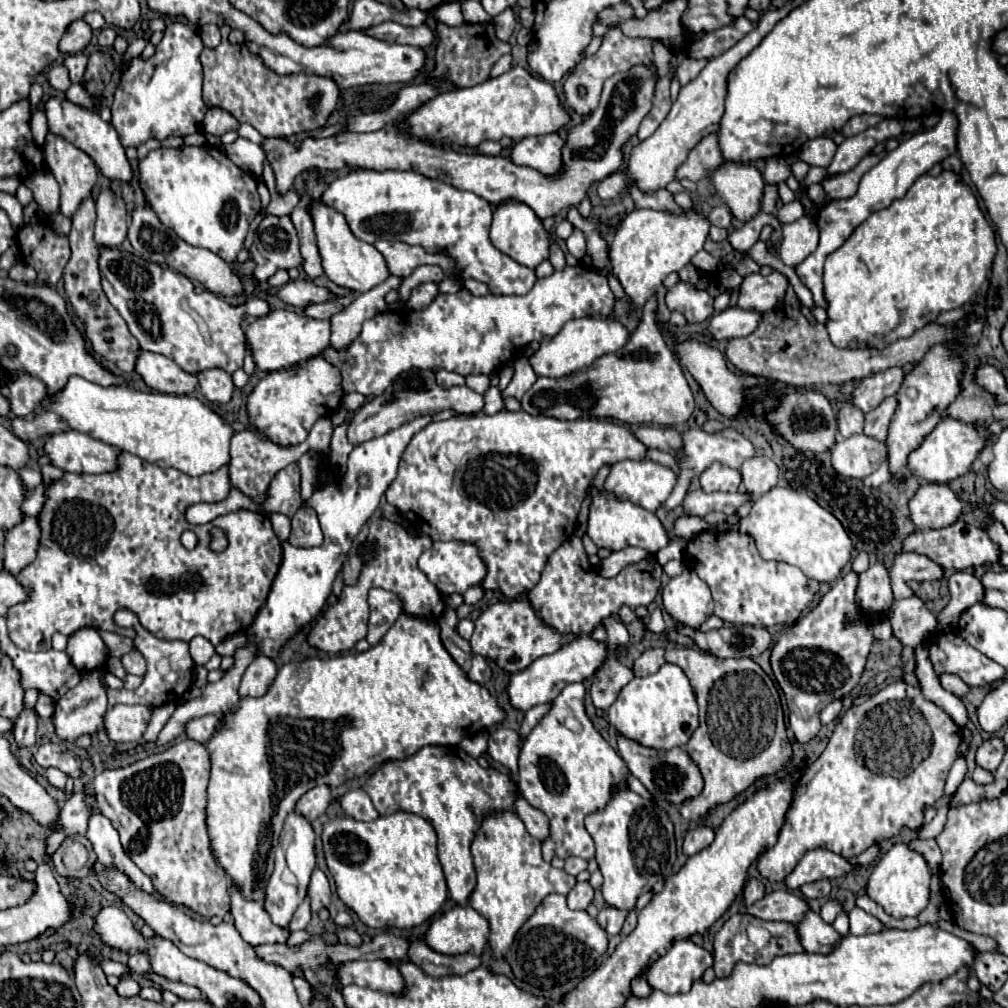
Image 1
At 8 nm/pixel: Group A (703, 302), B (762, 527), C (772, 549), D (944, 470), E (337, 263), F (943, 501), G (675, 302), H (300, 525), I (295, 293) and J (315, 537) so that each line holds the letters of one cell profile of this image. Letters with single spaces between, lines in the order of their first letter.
A G
B C
D
E
F
H J
I

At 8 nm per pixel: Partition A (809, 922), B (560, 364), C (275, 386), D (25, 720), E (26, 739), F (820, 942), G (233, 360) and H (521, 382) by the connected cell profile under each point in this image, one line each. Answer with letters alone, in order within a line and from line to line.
A F
B
C
D E
G
H

